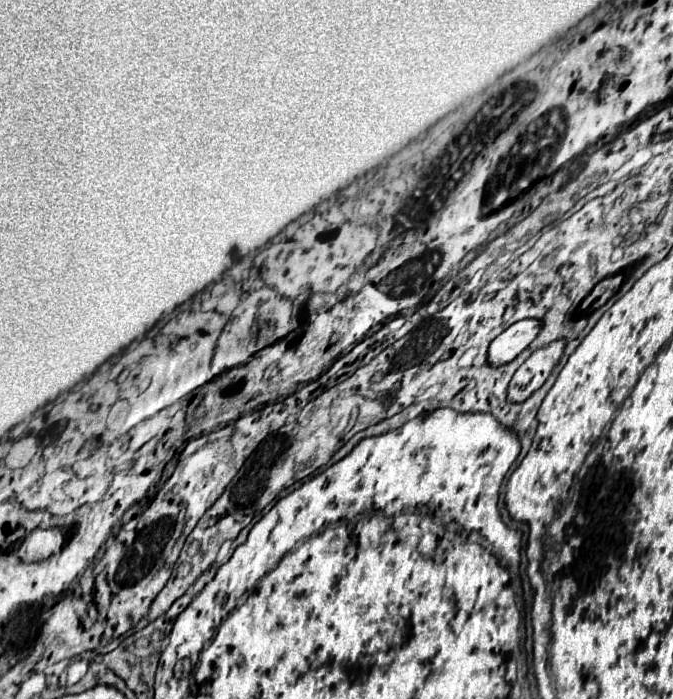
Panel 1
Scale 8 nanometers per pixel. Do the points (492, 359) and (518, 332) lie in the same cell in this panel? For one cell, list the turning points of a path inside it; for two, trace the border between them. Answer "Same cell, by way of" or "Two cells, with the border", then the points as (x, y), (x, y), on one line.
Same cell, by way of (519, 335)

